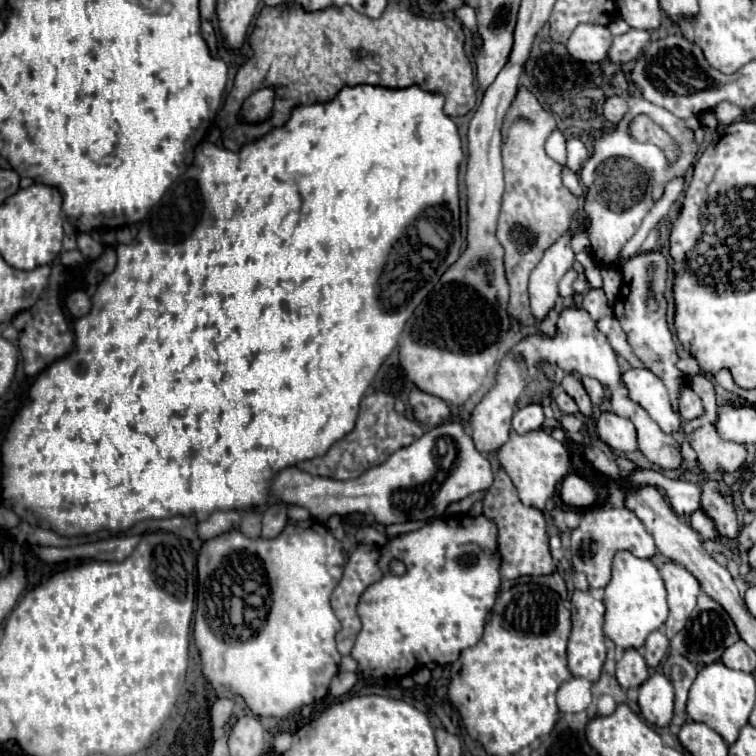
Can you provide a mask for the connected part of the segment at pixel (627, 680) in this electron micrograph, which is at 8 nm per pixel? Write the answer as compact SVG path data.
M636 649L624 651L624 657L616 665L616 679L624 689L638 689L648 679L648 665L644 663L644 657Z

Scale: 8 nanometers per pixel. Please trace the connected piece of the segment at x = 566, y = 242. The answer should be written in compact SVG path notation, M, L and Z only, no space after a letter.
M564 233L542 257L530 275L530 309L536 319L546 319L558 299L558 281L570 271L574 253L570 249L572 233Z

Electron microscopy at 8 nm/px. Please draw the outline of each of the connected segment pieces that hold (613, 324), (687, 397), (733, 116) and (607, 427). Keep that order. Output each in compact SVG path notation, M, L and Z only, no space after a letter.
M616 317L600 319L598 329L608 337L614 351L630 363L630 367L644 367L644 363L640 363L640 359L636 359L636 353L632 351L632 347L630 347L630 343L628 343L628 339L626 339L626 335L624 335L624 331L622 331Z
M688 385L680 387L680 407L678 409L680 409L682 419L686 419L686 421L690 421L702 413L702 401Z
M722 101L722 103L718 103L718 107L716 107L716 115L718 115L720 123L730 125L730 123L734 123L736 119L742 117L742 109L736 107L736 105L732 105L732 103Z
M606 411L596 419L596 431L616 451L632 453L638 449L636 427L632 425L632 421L628 421L624 417L618 417L618 415Z

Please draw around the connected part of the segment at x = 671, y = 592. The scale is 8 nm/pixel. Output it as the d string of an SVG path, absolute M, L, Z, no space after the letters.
M666 561L660 567L660 575L666 583L668 607L670 607L670 615L668 615L664 627L666 627L666 635L672 639L672 635L676 635L684 629L688 615L696 607L696 599L700 595L700 585L692 573L688 573L682 565L672 563L672 561Z

